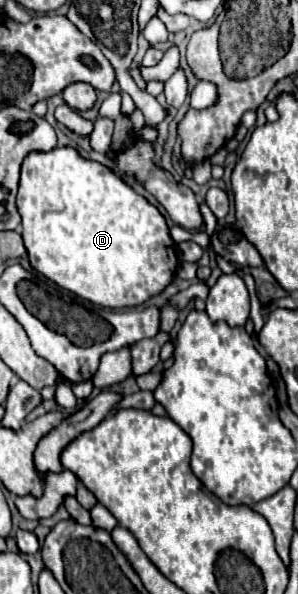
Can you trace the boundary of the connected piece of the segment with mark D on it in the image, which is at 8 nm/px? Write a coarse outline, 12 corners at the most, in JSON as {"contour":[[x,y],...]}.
{"contour":[[71,146],[29,152],[29,262],[107,308],[177,272],[161,212]]}

